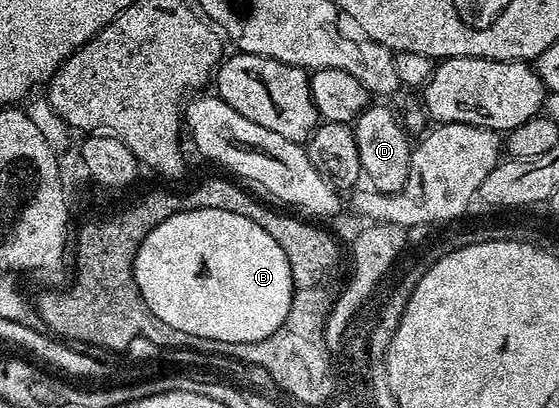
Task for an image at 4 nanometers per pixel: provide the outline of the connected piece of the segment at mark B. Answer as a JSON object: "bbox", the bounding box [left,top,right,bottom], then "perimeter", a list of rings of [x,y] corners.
{"bbox":[134,209,296,344],"perimeter":[[[192,209],[182,212],[180,219],[179,216],[173,215],[160,221],[160,225],[156,225],[156,229],[152,229],[152,233],[148,233],[148,237],[144,239],[140,249],[134,255],[134,280],[140,289],[142,300],[152,313],[156,313],[156,316],[160,317],[160,320],[172,325],[172,329],[180,329],[180,333],[215,339],[218,344],[251,343],[276,333],[276,329],[280,329],[280,325],[284,325],[284,321],[288,317],[288,309],[292,305],[296,290],[292,281],[292,269],[288,265],[288,257],[284,257],[284,249],[280,249],[280,245],[276,245],[272,233],[260,229],[260,225],[256,225],[256,221],[248,221],[248,217],[240,217],[240,213],[228,213],[228,209]]]}

